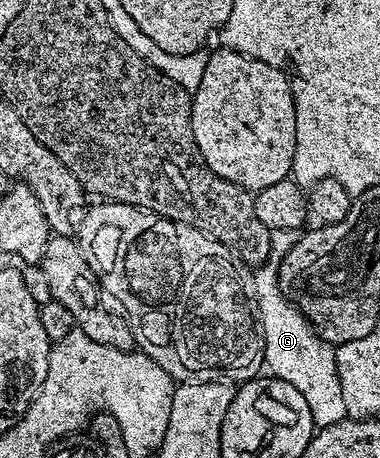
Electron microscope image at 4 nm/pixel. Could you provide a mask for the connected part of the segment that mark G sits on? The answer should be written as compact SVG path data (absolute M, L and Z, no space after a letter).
M273 230L269 233L269 253L252 272L255 295L259 305L261 331L264 333L263 363L274 378L287 381L305 398L316 428L335 425L348 416L343 389L339 382L336 348L317 335L302 313L282 293L278 285L278 271L283 257L293 243L277 243L281 235L292 235L293 230Z

